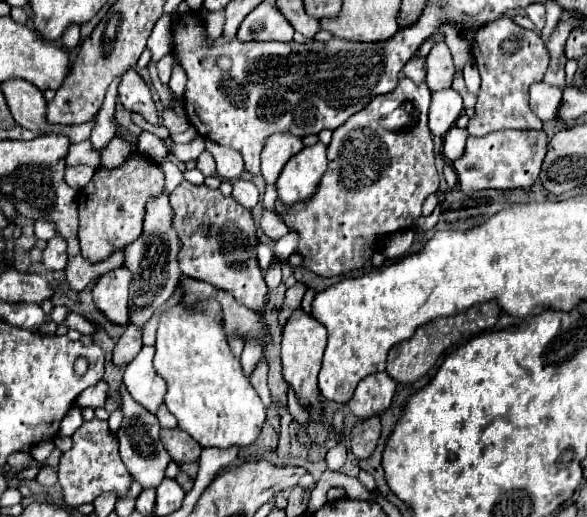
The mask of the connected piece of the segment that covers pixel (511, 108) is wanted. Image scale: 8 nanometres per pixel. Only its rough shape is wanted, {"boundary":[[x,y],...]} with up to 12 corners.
{"boundary":[[501,16],[471,46],[481,74],[471,136],[537,130],[529,86],[541,36]]}

